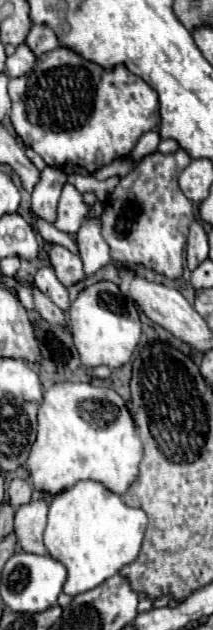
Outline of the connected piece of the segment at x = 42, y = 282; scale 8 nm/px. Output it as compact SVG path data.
M43 266L37 270L35 274L35 286L51 298L53 304L57 304L61 310L69 308L69 296L67 296L67 288L57 280L55 270L51 266Z

